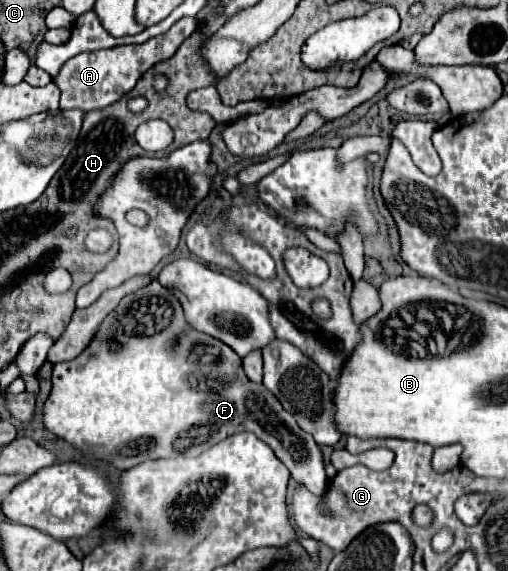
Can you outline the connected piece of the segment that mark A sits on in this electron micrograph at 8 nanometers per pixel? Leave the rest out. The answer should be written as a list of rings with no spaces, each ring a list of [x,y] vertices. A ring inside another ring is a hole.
[[[182,18],[178,20],[166,34],[160,34],[144,44],[134,44],[134,46],[116,46],[116,48],[108,48],[108,50],[96,50],[90,54],[80,54],[74,56],[72,60],[68,60],[64,64],[64,68],[60,68],[60,76],[50,78],[44,70],[36,68],[34,64],[28,68],[28,74],[24,76],[24,82],[32,84],[32,86],[46,86],[54,80],[54,84],[60,88],[60,108],[62,110],[98,110],[98,108],[106,108],[112,102],[120,100],[126,92],[130,92],[138,78],[150,70],[154,64],[168,60],[176,54],[176,50],[180,48],[180,44],[196,30],[196,20],[194,18]]]

